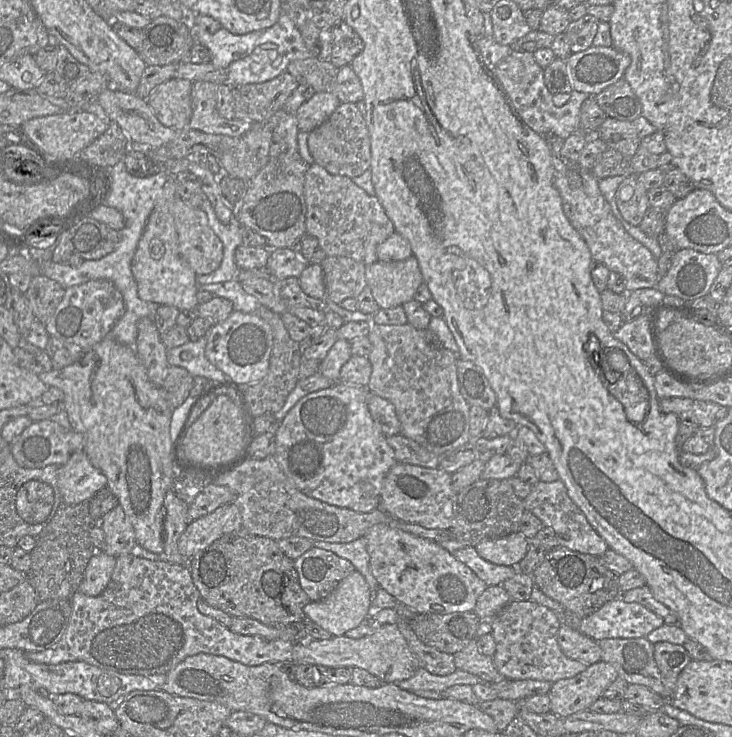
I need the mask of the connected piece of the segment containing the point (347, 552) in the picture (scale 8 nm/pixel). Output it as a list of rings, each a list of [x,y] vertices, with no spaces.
[[[361,537],[348,543],[330,543],[324,541],[313,541],[313,546],[327,551],[331,551],[337,556],[350,561],[356,571],[363,575],[371,590],[371,604],[375,598],[375,592],[380,587],[374,578],[369,564],[369,554],[367,552],[367,541]]]

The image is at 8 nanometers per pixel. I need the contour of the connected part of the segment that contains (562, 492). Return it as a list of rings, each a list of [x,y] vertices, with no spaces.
[[[558,479],[554,482],[542,482],[532,485],[530,494],[523,499],[524,507],[527,511],[534,514],[540,519],[544,527],[552,528],[559,537],[559,546],[564,546],[570,550],[591,554],[600,557],[606,550],[609,549],[605,540],[595,531],[590,525],[584,513],[569,497],[564,483]]]

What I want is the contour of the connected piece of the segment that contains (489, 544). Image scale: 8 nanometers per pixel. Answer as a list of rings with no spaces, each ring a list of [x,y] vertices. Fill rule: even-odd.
[[[521,532],[501,538],[486,539],[475,548],[480,557],[497,565],[517,566],[525,557],[530,540]]]

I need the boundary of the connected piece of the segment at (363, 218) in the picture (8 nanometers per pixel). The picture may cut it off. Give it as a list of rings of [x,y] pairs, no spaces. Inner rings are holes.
[[[314,163],[305,174],[304,198],[306,203],[305,226],[308,235],[318,239],[327,256],[343,256],[370,265],[378,261],[376,249],[394,232],[394,225],[386,215],[376,196],[371,196],[346,176],[330,174],[322,166]]]

